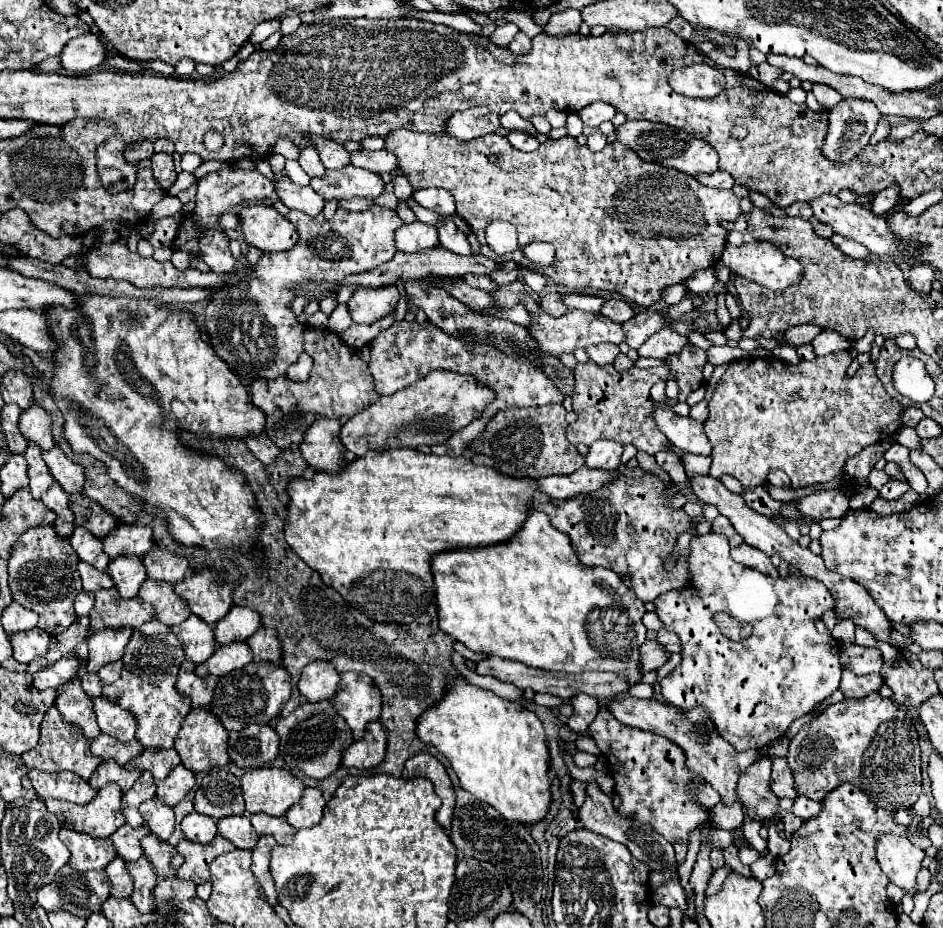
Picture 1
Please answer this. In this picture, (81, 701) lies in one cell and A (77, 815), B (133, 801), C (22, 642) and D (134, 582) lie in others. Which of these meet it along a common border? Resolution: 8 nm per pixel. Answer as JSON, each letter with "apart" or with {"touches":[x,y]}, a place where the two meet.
{"A":"apart","B":"apart","C":"apart","D":"apart"}

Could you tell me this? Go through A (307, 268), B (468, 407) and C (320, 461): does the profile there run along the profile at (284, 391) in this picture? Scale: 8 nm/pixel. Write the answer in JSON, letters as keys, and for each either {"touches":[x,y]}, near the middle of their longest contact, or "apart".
{"A":{"touches":[267,379]},"B":{"touches":[365,407]},"C":{"touches":[312,423]}}

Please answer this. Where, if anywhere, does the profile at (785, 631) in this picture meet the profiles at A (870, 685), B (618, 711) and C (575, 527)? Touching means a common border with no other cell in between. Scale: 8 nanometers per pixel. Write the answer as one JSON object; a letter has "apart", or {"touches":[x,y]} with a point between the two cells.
{"A":{"touches":[840,678]},"B":{"touches":[714,727]},"C":{"touches":[659,593]}}

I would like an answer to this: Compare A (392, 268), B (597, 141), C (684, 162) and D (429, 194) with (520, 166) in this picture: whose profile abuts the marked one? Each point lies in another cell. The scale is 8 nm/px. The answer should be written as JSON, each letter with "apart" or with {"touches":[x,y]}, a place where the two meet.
{"A":{"touches":[489,257]},"B":{"touches":[596,150]},"C":{"touches":[653,161]},"D":{"touches":[444,189]}}

